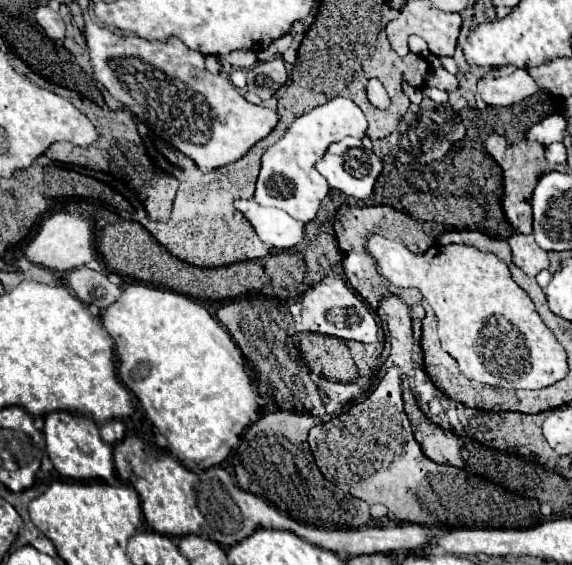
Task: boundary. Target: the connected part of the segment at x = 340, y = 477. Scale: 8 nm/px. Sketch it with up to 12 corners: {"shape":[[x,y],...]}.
{"shape":[[400,371],[308,443],[328,481],[438,529],[528,529],[522,499],[430,461]]}

